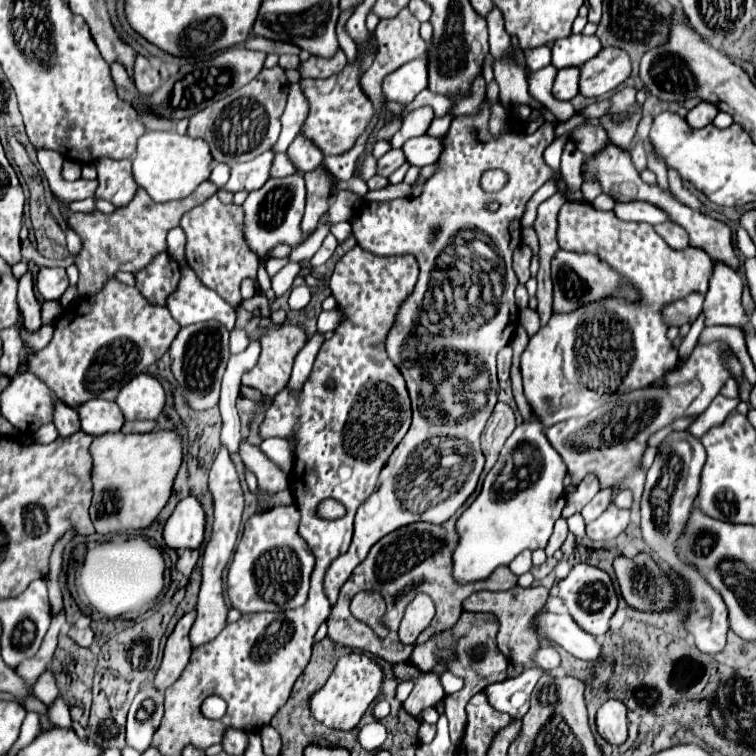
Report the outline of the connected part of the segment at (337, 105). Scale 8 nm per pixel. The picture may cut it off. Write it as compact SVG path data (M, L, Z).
M356 62L354 66L346 66L340 74L330 76L326 80L312 80L312 78L302 78L300 88L308 100L308 116L300 128L300 134L306 136L310 142L314 142L326 156L334 154L344 154L354 148L356 140L366 132L368 124L374 118L374 106L370 98L362 92L360 82L358 82L358 68L360 64Z

